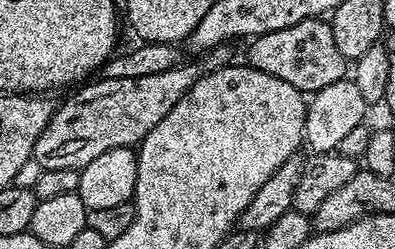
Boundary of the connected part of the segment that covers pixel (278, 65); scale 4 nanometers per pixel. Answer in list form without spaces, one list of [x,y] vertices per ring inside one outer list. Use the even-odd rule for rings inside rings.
[[[308,17],[291,27],[252,38],[248,45],[247,63],[252,69],[267,71],[267,75],[283,79],[283,83],[291,83],[291,87],[295,87],[300,93],[312,95],[323,91],[323,87],[331,87],[331,83],[346,80],[347,62],[343,55],[339,55],[333,26],[320,17]]]

